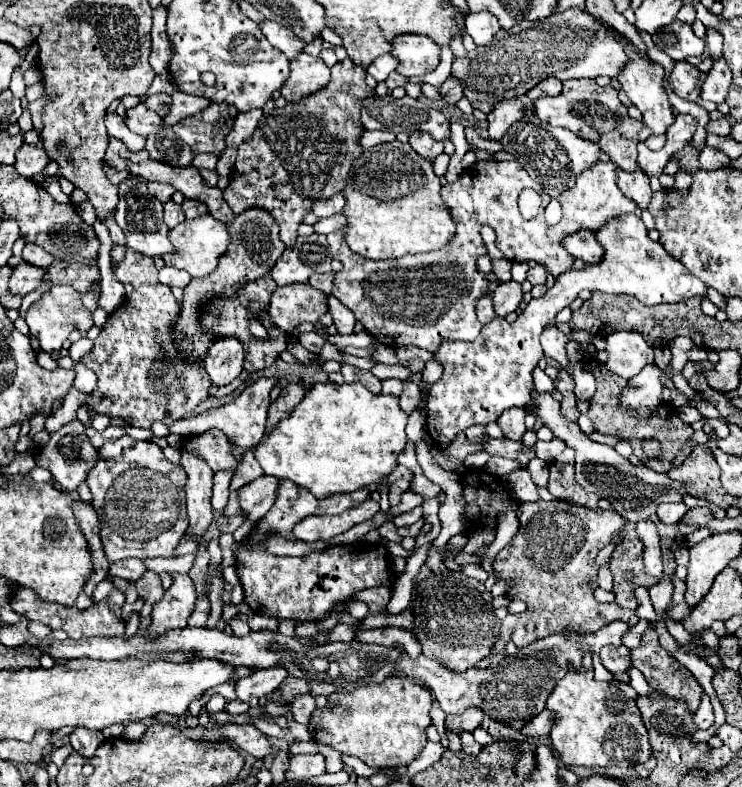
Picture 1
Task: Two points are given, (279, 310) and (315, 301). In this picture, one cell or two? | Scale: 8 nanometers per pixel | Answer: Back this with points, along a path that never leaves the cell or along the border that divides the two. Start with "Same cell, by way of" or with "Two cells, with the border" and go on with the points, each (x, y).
Same cell, by way of (291, 302)

